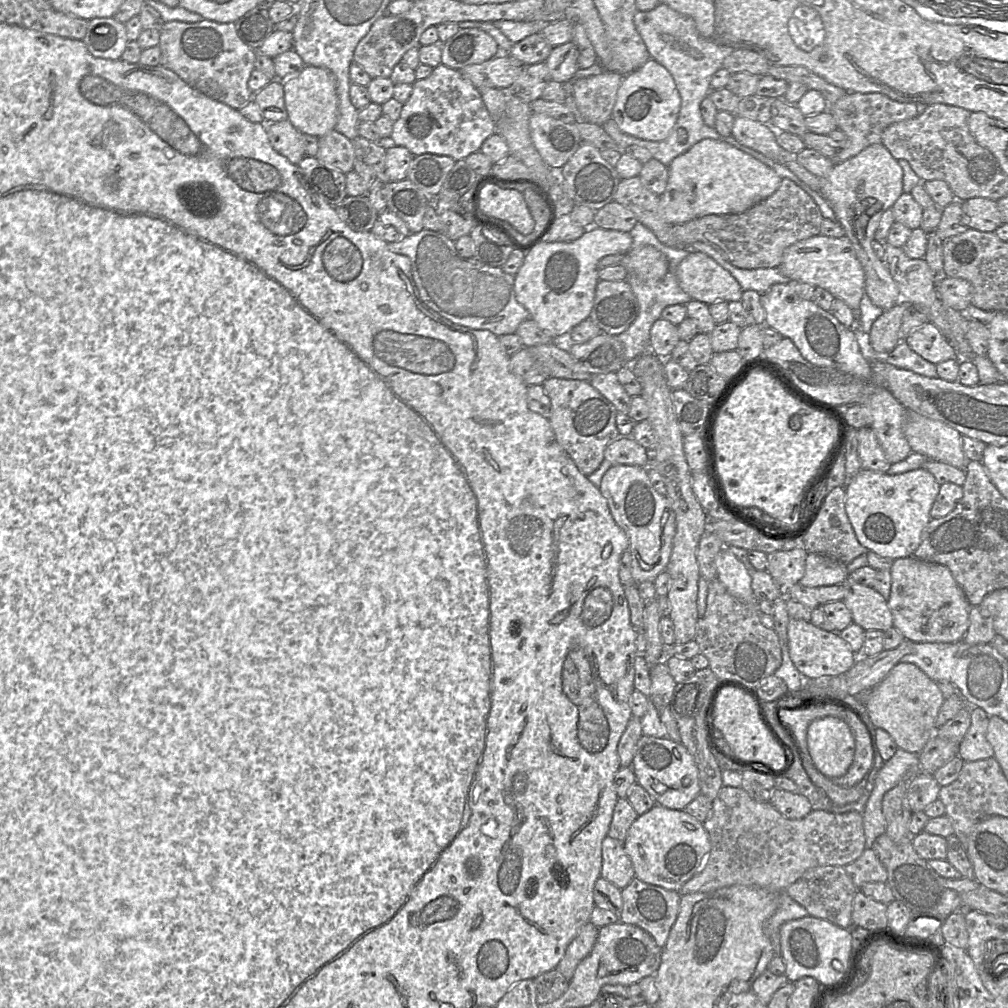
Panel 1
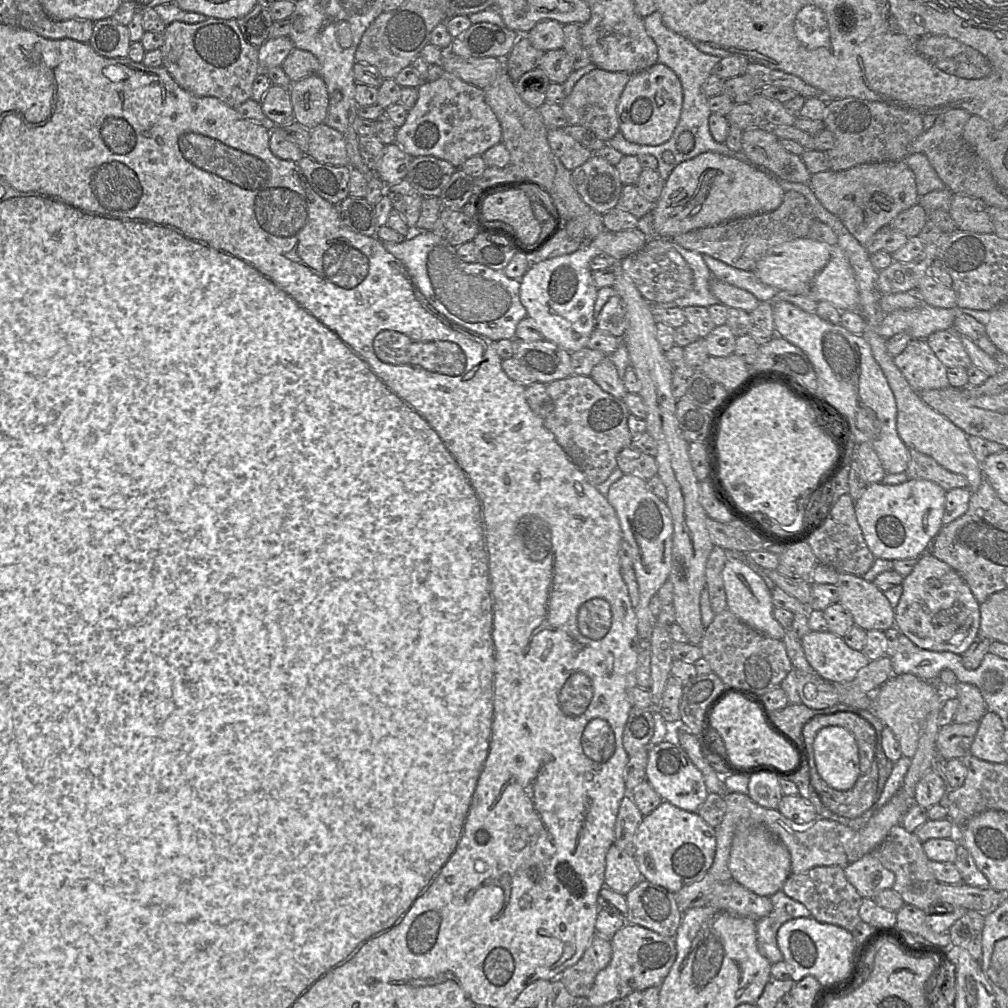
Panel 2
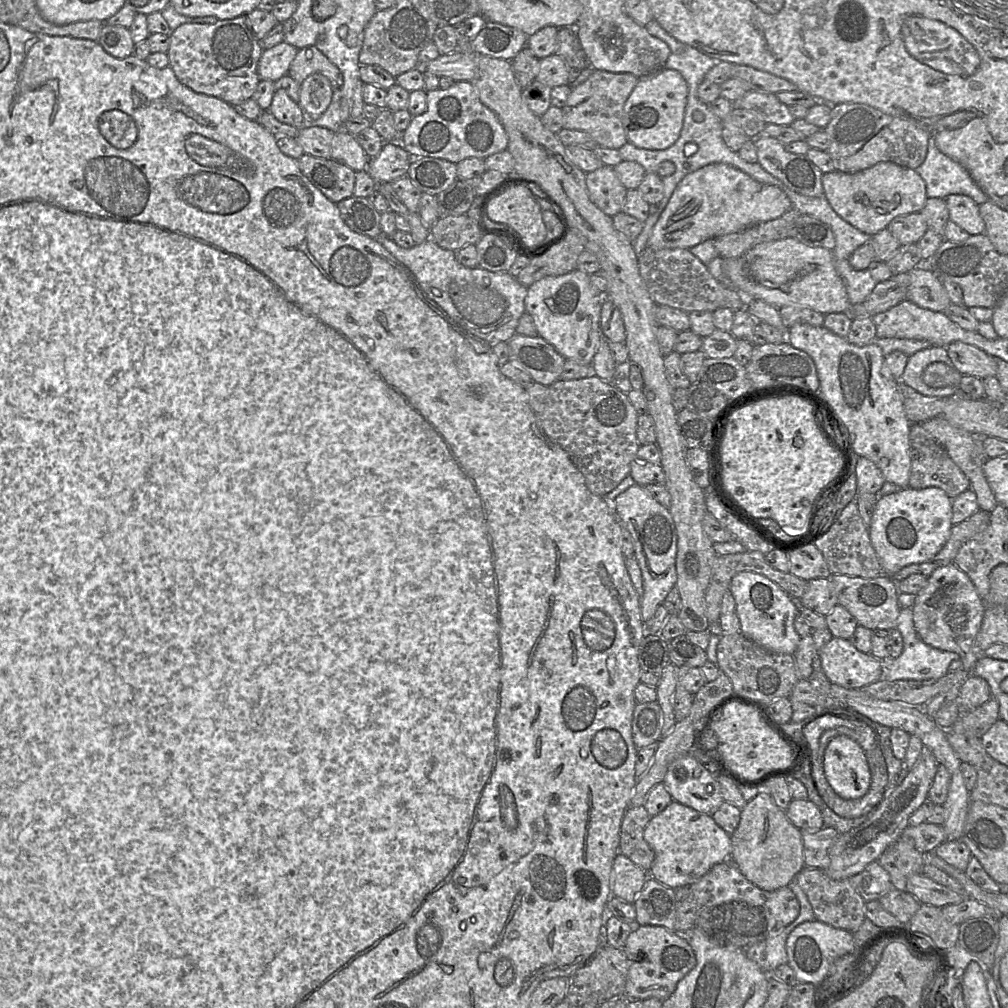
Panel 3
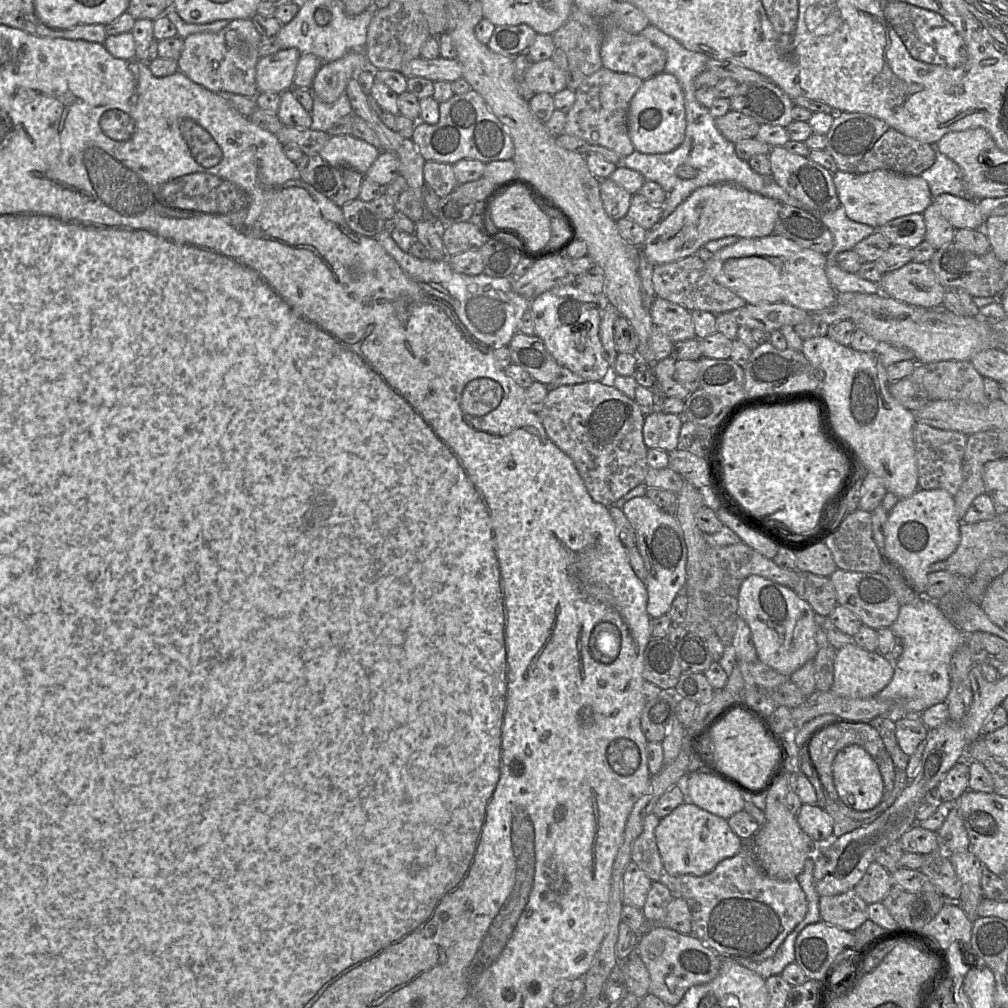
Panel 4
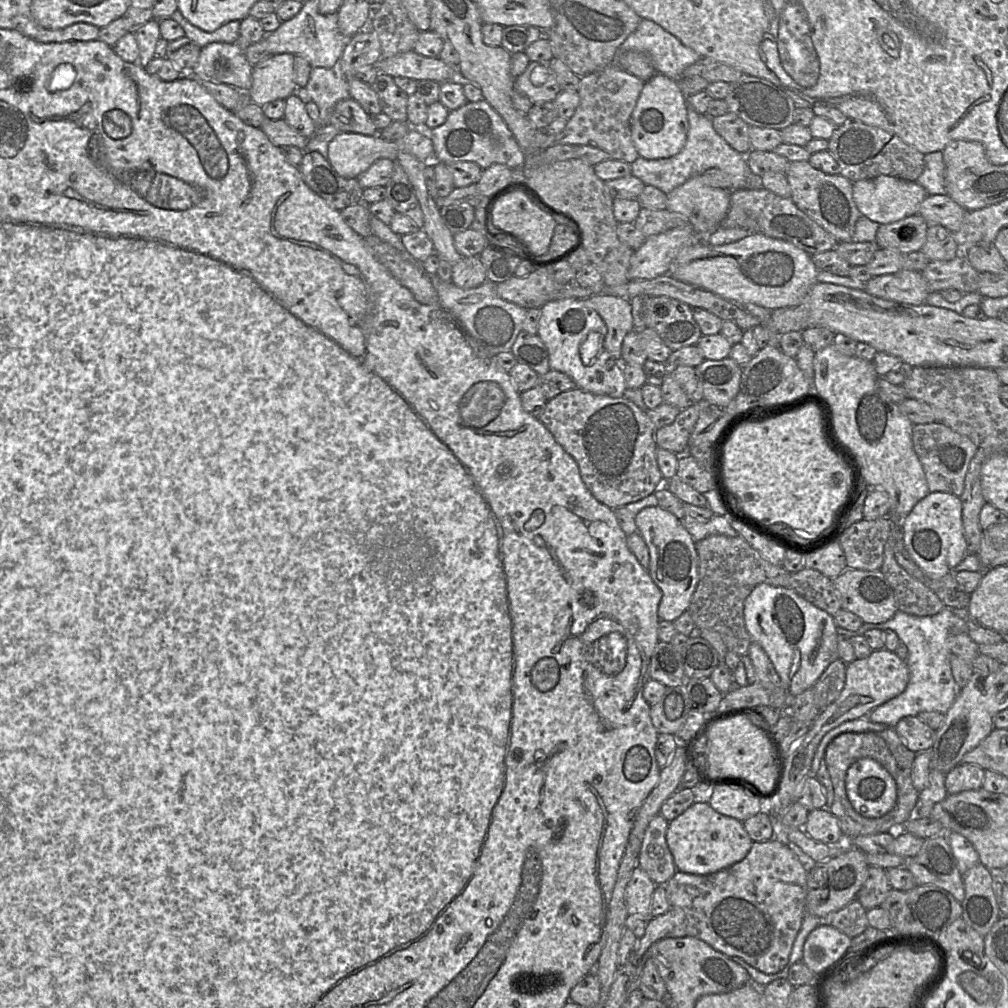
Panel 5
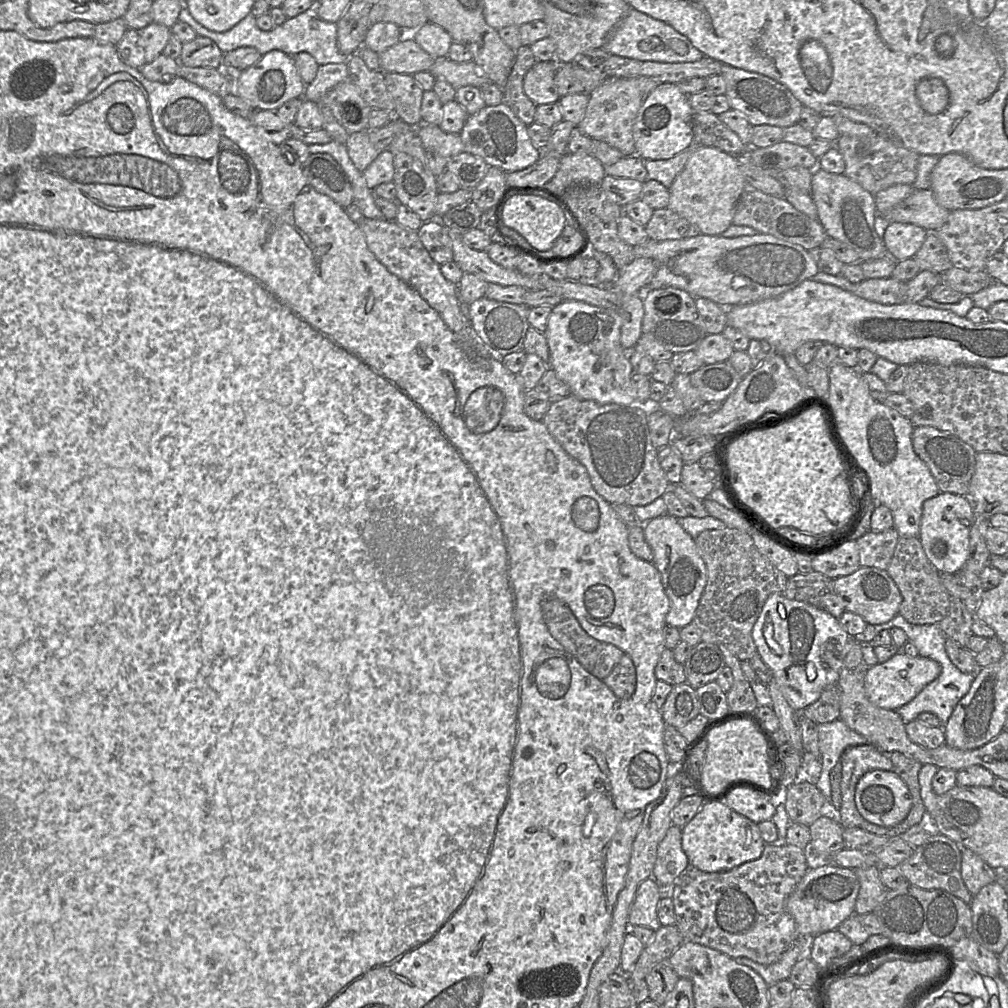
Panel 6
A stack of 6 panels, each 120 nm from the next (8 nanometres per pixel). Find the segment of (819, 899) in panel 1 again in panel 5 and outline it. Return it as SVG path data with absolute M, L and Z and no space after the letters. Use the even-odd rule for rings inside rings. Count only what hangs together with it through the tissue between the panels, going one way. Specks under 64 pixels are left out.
M854 899L842 909L829 913L820 924L828 924L850 938L861 934L868 926L865 908Z

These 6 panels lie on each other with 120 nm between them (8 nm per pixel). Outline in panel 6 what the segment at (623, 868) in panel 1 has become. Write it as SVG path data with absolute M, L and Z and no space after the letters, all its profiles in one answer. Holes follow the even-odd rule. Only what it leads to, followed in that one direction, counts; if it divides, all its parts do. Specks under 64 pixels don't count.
M650 877L640 883L629 913L629 926L644 926L657 931L662 925L657 917L660 900L658 883Z

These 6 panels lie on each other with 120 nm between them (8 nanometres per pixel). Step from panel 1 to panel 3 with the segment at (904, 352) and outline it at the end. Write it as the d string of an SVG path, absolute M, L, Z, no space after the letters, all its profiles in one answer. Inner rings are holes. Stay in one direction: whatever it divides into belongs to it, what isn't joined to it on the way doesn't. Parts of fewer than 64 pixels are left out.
M930 346L908 357L907 365L900 381L925 396L949 396L960 390L959 387L931 387L924 383L922 376L925 368L933 362L943 362L953 366L945 346Z

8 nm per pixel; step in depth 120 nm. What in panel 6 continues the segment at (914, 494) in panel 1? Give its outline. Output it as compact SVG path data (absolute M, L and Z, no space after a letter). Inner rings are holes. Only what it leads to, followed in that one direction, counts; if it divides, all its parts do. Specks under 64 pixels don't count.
M940 492L924 501L918 538L938 572L954 574L963 568L969 555L970 528L974 520L974 504L967 496Z

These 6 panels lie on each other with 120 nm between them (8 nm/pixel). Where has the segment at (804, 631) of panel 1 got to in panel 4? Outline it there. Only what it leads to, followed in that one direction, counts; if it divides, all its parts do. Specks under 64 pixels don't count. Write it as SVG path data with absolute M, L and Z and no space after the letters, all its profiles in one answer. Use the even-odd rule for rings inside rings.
M848 644L836 651L834 660L834 681L831 691L848 698L868 698L876 696L891 681L895 663L878 651L869 652L857 644Z

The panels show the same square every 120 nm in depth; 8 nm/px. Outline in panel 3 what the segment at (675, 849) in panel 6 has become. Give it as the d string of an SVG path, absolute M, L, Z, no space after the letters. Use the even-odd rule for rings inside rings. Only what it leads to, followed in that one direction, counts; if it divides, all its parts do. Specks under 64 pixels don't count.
M629 806L620 827L619 853L628 857L645 872L654 861L654 852L644 839L644 829L651 816L643 806Z

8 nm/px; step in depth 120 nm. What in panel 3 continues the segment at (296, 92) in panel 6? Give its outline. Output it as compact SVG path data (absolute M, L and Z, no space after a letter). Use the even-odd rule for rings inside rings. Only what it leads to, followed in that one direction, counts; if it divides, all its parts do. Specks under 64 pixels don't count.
M285 42L264 49L258 62L260 79L276 83L281 77L287 75L297 51L297 48Z

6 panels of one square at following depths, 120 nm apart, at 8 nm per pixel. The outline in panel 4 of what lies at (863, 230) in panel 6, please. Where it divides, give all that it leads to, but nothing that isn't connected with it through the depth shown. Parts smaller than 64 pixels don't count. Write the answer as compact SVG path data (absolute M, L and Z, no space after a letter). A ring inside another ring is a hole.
M784 146L771 147L768 154L771 173L776 183L791 196L799 200L814 215L834 211L840 206L833 173L813 162L808 156L801 156L787 151Z

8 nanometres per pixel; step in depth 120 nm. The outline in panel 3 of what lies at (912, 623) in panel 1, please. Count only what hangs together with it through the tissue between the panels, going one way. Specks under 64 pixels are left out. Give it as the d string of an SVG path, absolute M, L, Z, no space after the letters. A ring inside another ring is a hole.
M953 563L935 569L926 587L915 596L912 610L919 637L932 647L959 654L963 669L972 674L978 656L982 655L975 651L975 640L984 618L985 603L968 575Z

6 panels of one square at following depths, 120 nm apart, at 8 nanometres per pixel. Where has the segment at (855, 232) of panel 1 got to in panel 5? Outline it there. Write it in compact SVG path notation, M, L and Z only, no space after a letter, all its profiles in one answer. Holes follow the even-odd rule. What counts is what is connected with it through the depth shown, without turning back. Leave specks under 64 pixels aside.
M880 175L872 179L859 180L853 185L853 200L860 213L879 224L889 224L915 215L927 191L915 181L907 181L893 176Z

